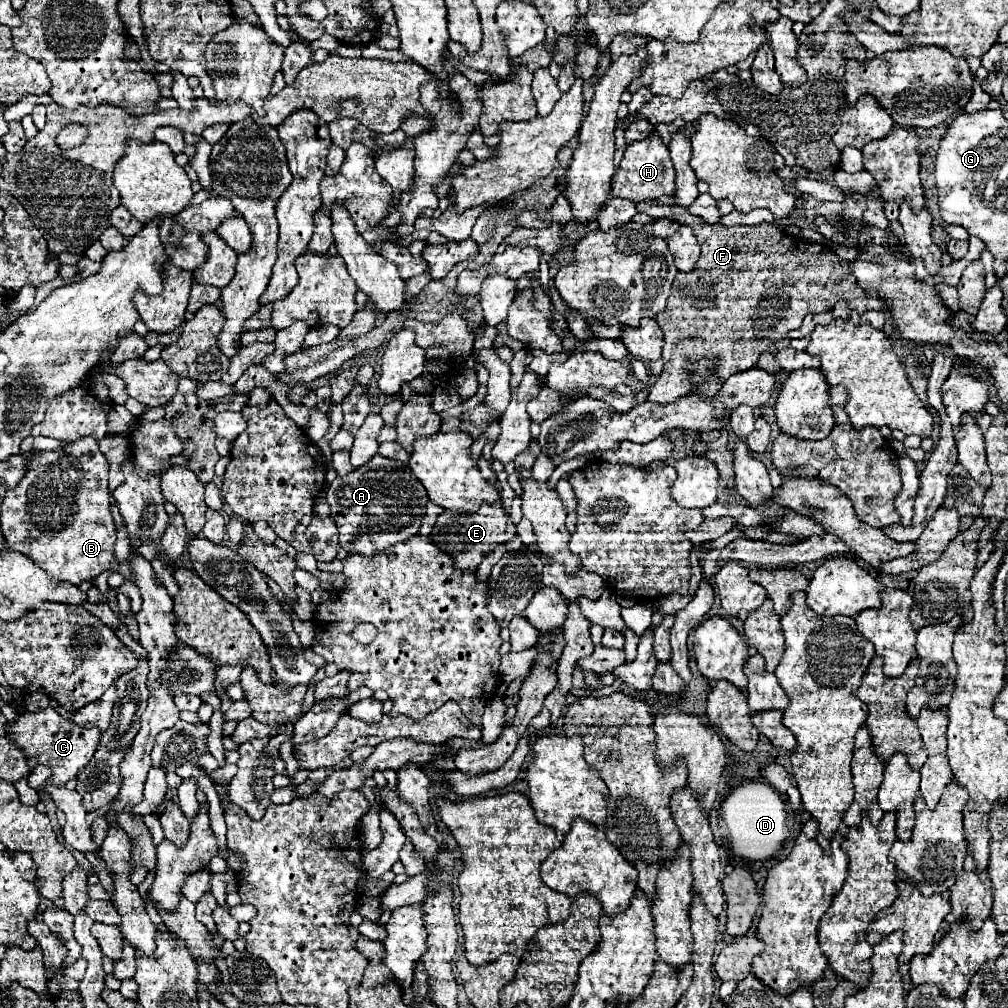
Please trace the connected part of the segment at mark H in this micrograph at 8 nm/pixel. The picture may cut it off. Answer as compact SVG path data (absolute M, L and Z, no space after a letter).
M652 132L646 140L638 140L628 144L624 158L612 178L612 194L620 198L628 198L634 204L644 202L644 200L656 200L660 196L672 196L674 194L674 180L676 172L670 160L668 146L660 140L656 132Z

